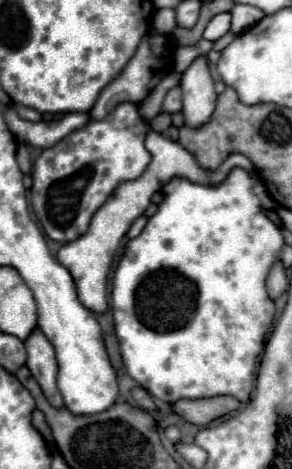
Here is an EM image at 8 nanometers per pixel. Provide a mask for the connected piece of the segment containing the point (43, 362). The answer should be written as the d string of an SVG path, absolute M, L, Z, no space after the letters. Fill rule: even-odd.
M35 329L29 335L25 347L27 347L27 367L35 377L35 381L41 385L43 395L53 407L63 407L63 397L57 389L59 365L55 359L55 349L39 329Z

